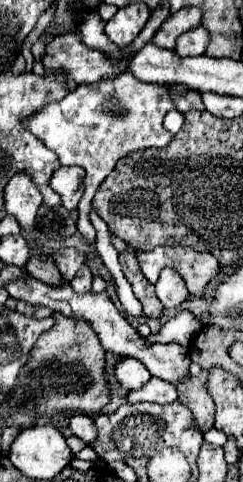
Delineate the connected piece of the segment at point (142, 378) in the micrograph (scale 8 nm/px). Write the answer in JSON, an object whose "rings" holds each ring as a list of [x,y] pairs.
{"rings":[[[120,357],[114,365],[114,377],[124,387],[124,383],[148,383],[152,379],[150,371],[144,367],[144,363],[136,361],[134,357]]]}

